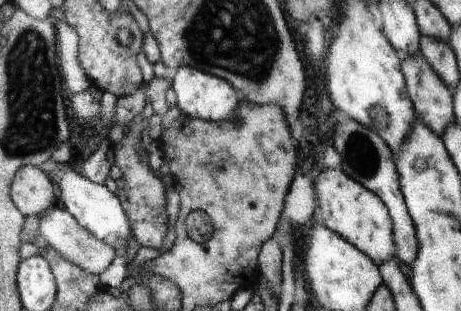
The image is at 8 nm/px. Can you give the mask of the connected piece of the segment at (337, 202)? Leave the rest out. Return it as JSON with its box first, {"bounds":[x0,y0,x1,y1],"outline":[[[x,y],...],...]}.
{"bounds":[314,168,395,266],"outline":[[[324,168],[314,183],[319,222],[356,246],[377,266],[395,257],[393,219],[384,202],[342,171]]]}

